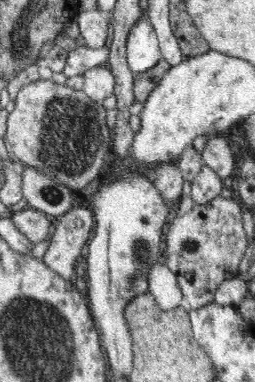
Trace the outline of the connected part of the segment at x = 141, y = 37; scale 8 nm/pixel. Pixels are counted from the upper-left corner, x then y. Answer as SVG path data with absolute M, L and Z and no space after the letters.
M139 17L127 37L127 61L132 73L146 73L161 61L158 37L149 20Z

